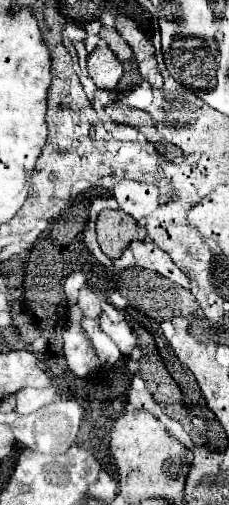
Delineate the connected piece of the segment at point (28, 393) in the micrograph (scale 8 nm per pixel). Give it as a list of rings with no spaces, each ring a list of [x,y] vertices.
[[[22,388],[16,392],[16,412],[18,414],[30,414],[34,410],[40,410],[42,406],[50,404],[54,398],[48,398],[48,388],[38,390],[38,388]]]

